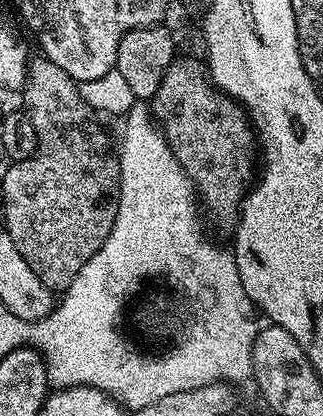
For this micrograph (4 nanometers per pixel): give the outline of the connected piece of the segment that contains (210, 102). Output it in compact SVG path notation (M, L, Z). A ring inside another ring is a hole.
M185 56L174 59L163 74L159 88L151 101L151 115L159 122L165 134L166 142L171 146L177 161L185 167L185 173L199 197L200 203L209 207L213 216L221 220L232 221L238 215L239 205L245 199L255 180L255 129L249 123L249 117L237 101L220 92L213 86L207 75L207 68L200 59L192 60Z

